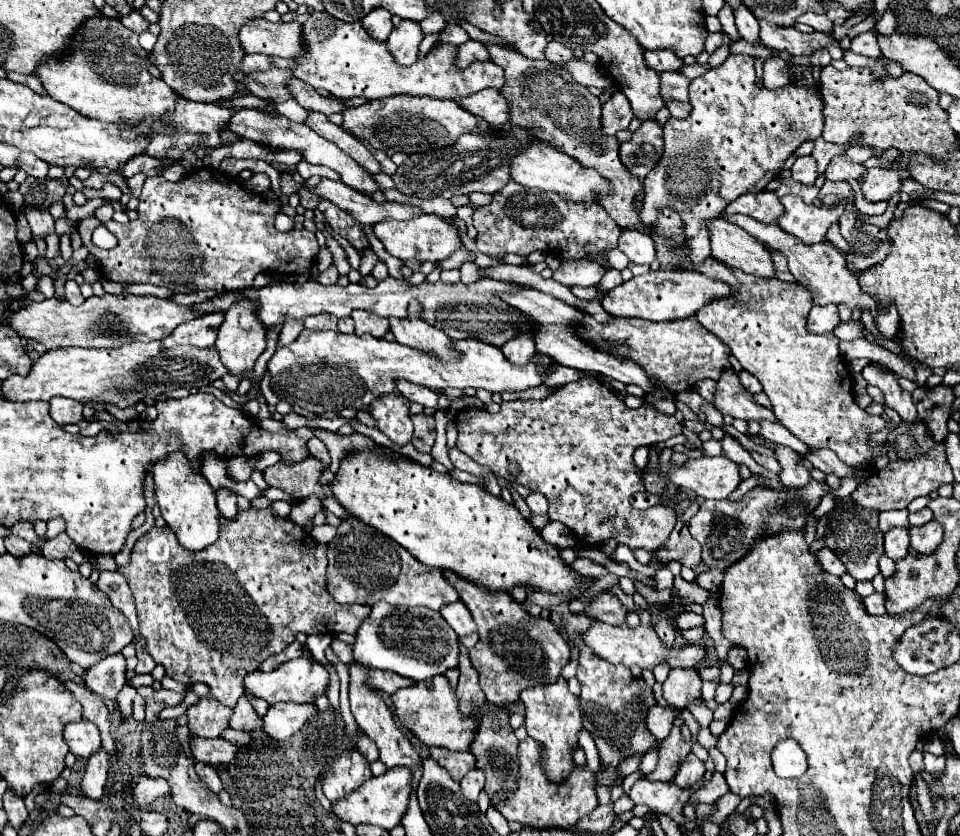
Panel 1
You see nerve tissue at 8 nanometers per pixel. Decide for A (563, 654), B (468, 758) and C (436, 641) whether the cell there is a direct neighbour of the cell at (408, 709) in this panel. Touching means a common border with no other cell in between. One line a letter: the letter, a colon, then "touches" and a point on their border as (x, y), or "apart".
A: touches (495, 703)
B: touches (450, 749)
C: touches (430, 679)

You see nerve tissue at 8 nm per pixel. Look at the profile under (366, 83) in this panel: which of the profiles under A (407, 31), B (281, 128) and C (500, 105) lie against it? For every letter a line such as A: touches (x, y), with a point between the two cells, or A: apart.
A: touches (395, 56)
B: apart
C: touches (479, 91)

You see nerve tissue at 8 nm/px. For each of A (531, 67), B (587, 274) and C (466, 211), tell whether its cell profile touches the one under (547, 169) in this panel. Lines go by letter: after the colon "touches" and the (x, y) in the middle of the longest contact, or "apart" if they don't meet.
A: touches (586, 166)
B: apart
C: apart

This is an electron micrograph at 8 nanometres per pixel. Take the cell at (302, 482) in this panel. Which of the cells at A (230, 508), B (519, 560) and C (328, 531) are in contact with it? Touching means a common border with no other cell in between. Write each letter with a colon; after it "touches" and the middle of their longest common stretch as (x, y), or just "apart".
A: apart
B: touches (331, 489)
C: apart

